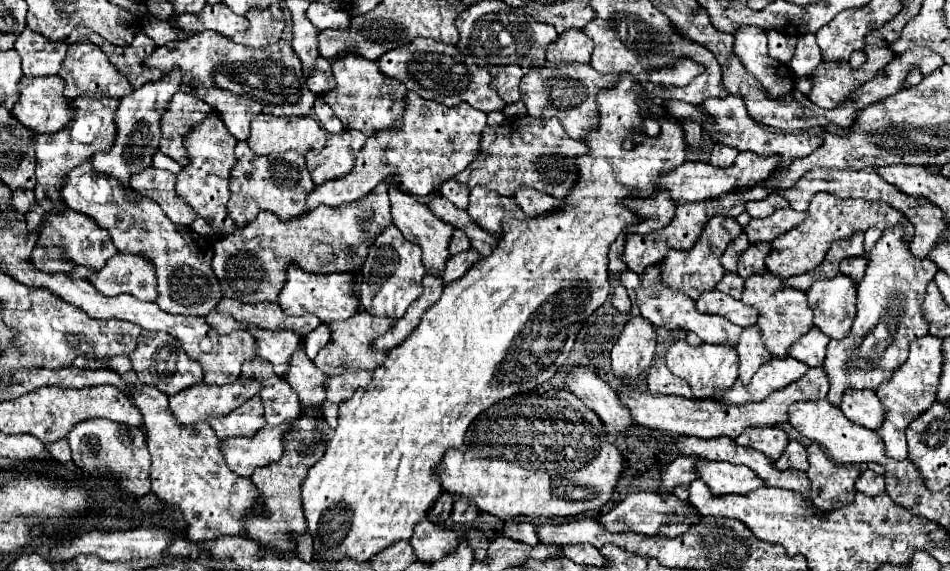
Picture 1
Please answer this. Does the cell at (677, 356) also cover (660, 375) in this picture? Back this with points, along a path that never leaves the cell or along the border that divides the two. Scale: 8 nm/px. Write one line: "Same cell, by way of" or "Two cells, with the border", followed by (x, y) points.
Two cells, with the border (663, 361), (676, 376), (688, 382), (695, 399)

